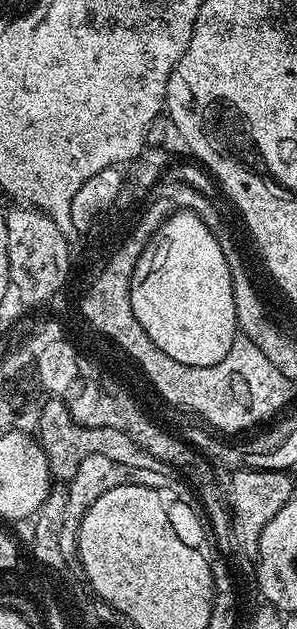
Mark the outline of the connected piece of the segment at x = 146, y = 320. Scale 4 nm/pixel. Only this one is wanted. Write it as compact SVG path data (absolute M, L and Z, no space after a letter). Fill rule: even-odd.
M176 210L170 217L163 219L159 229L152 234L135 265L131 302L139 308L135 311L137 320L151 333L152 339L159 342L159 346L163 346L163 350L167 350L173 360L182 363L193 365L194 362L215 362L219 355L229 352L230 345L237 337L229 264L211 229L191 210ZM147 298L151 298L151 311L148 314L143 311Z

